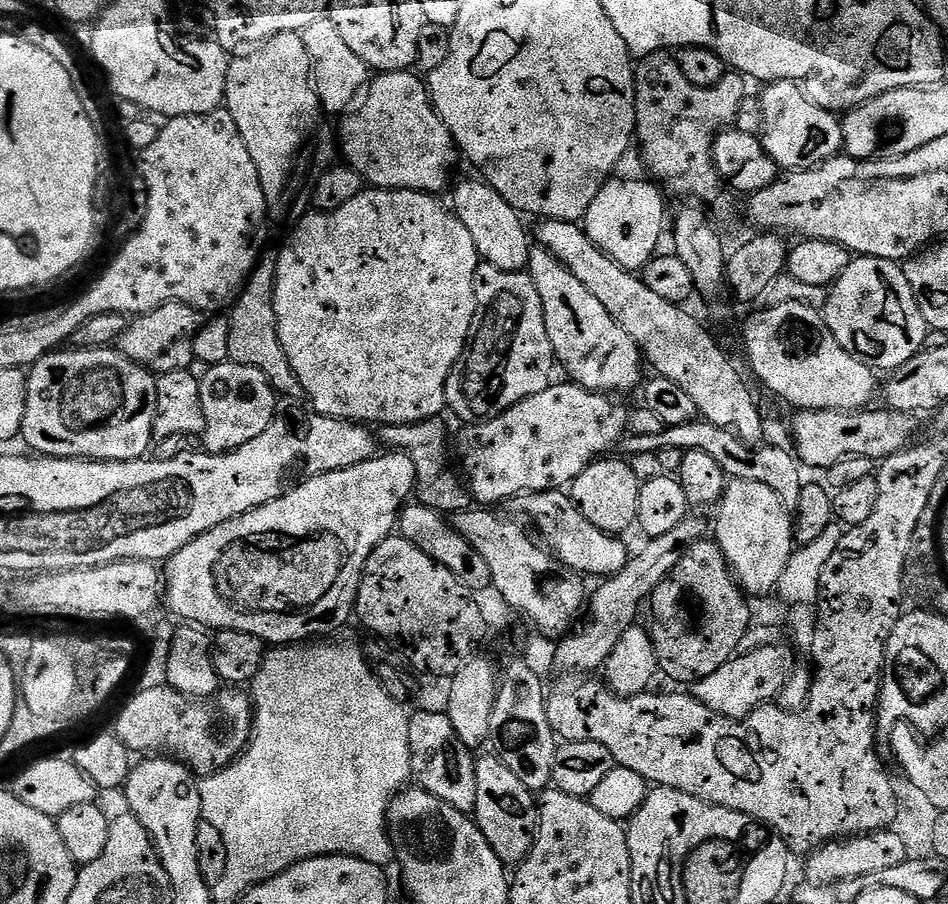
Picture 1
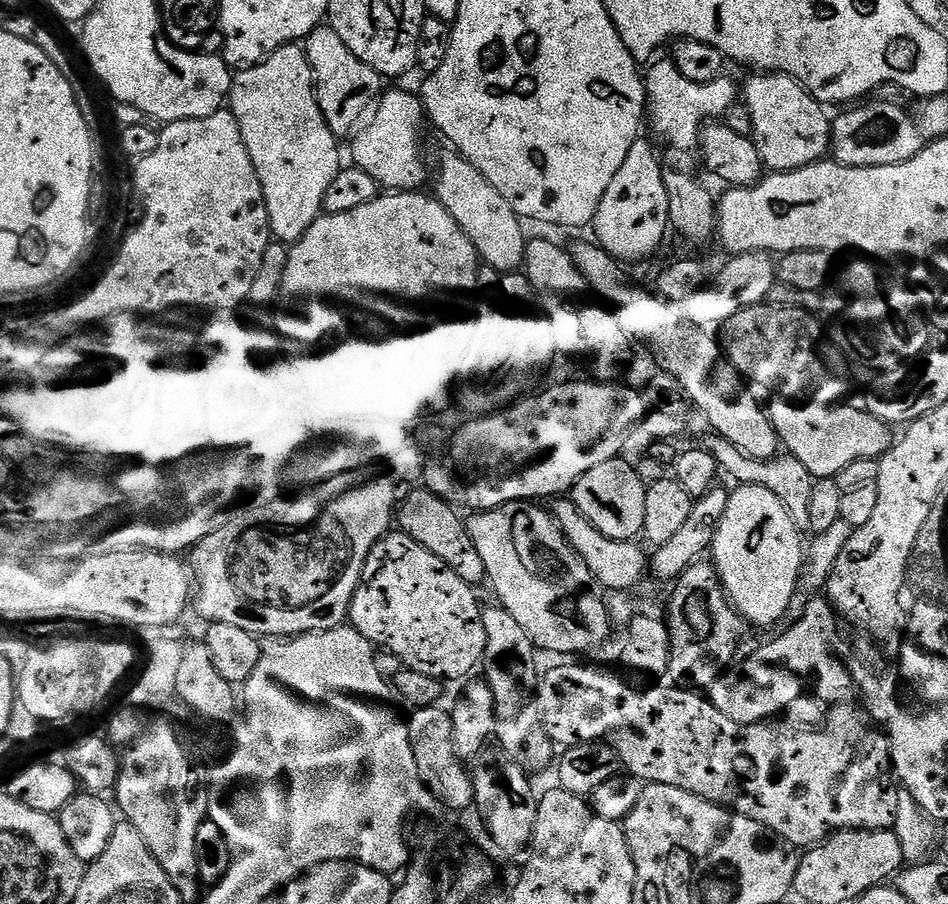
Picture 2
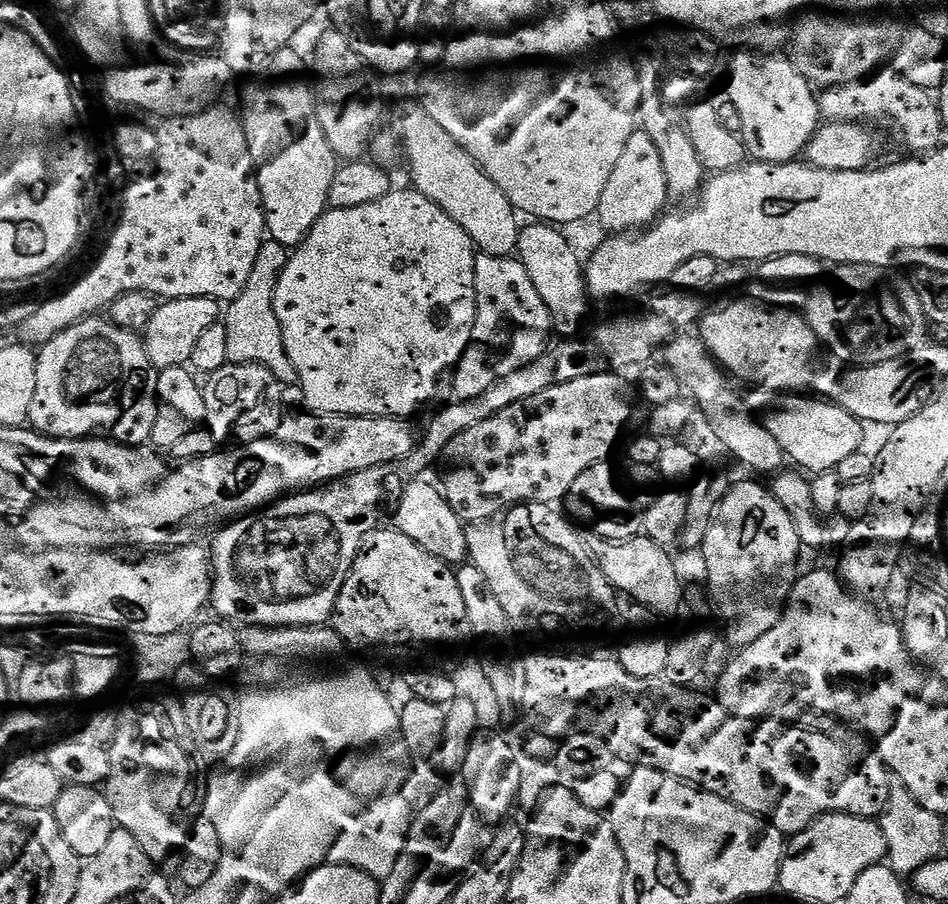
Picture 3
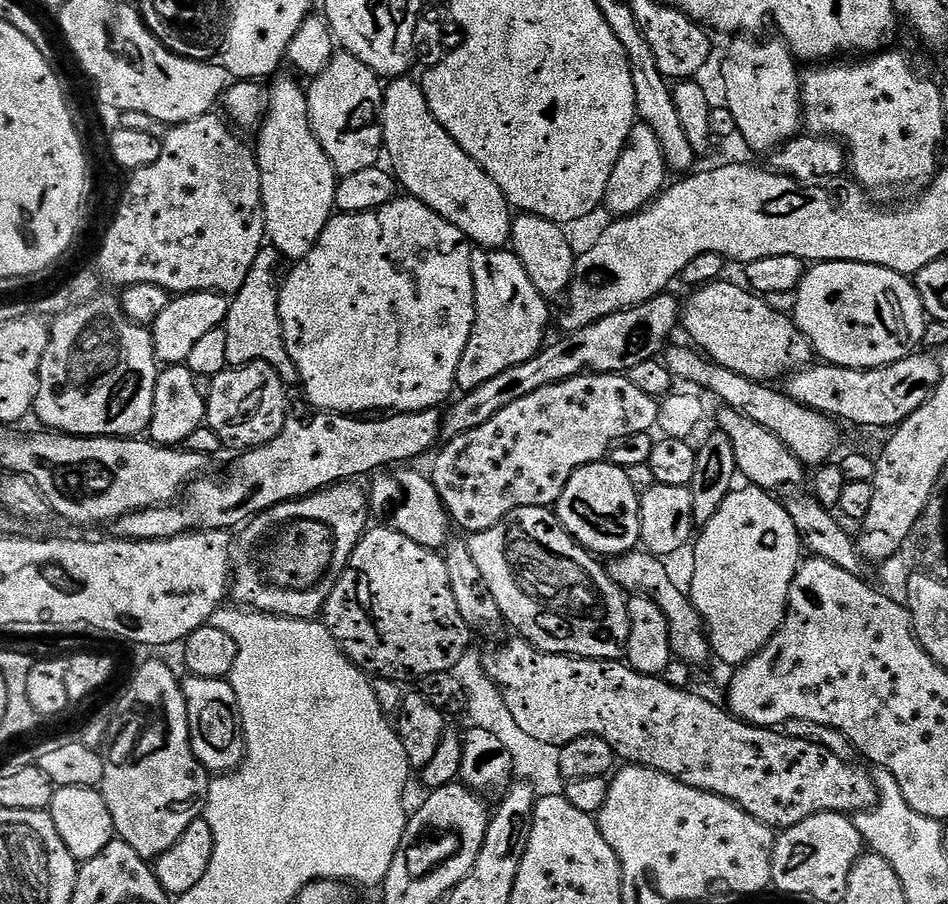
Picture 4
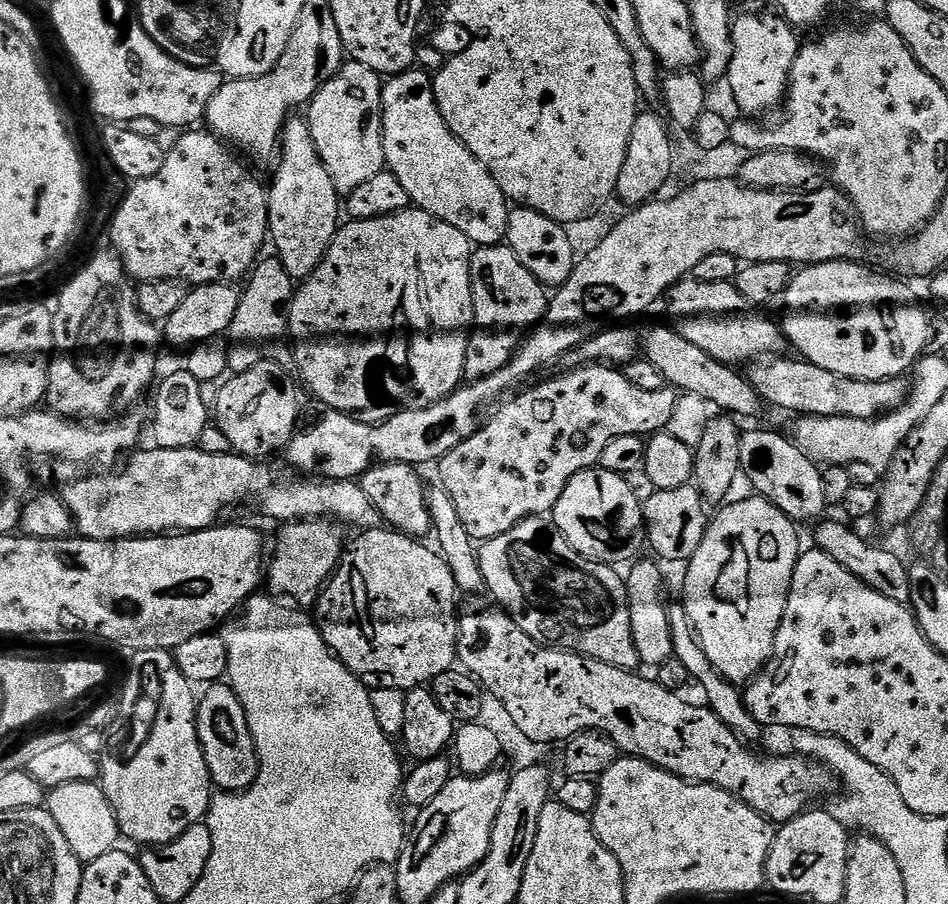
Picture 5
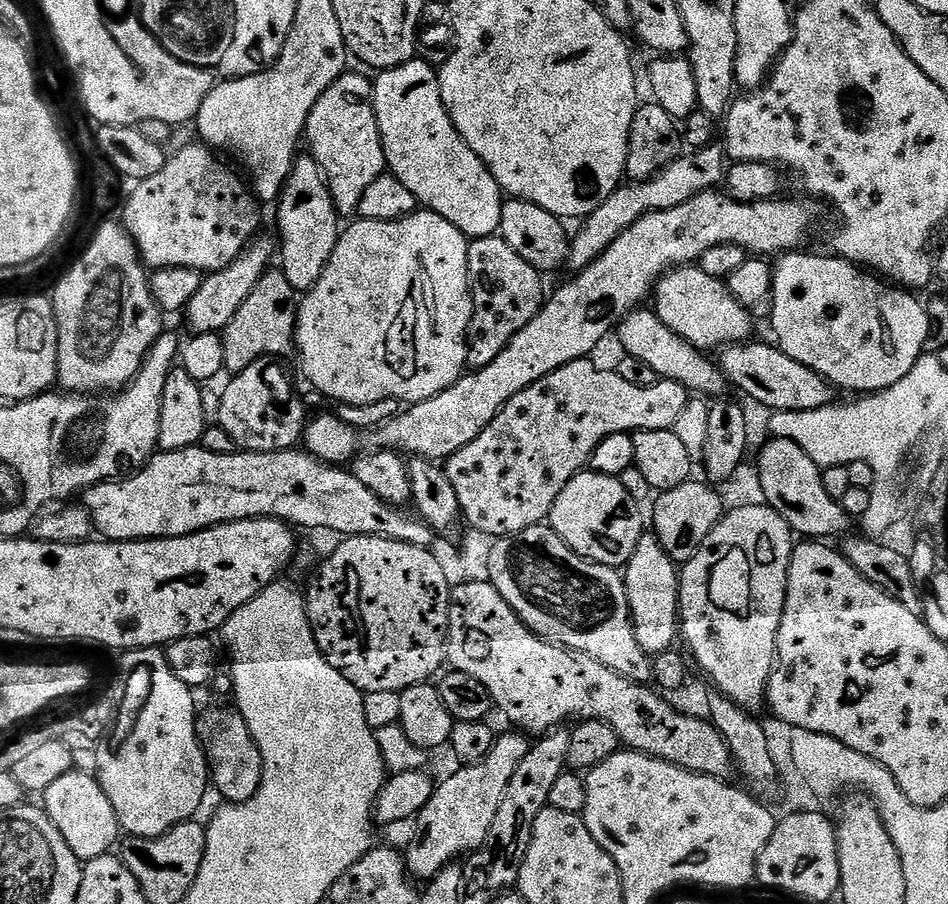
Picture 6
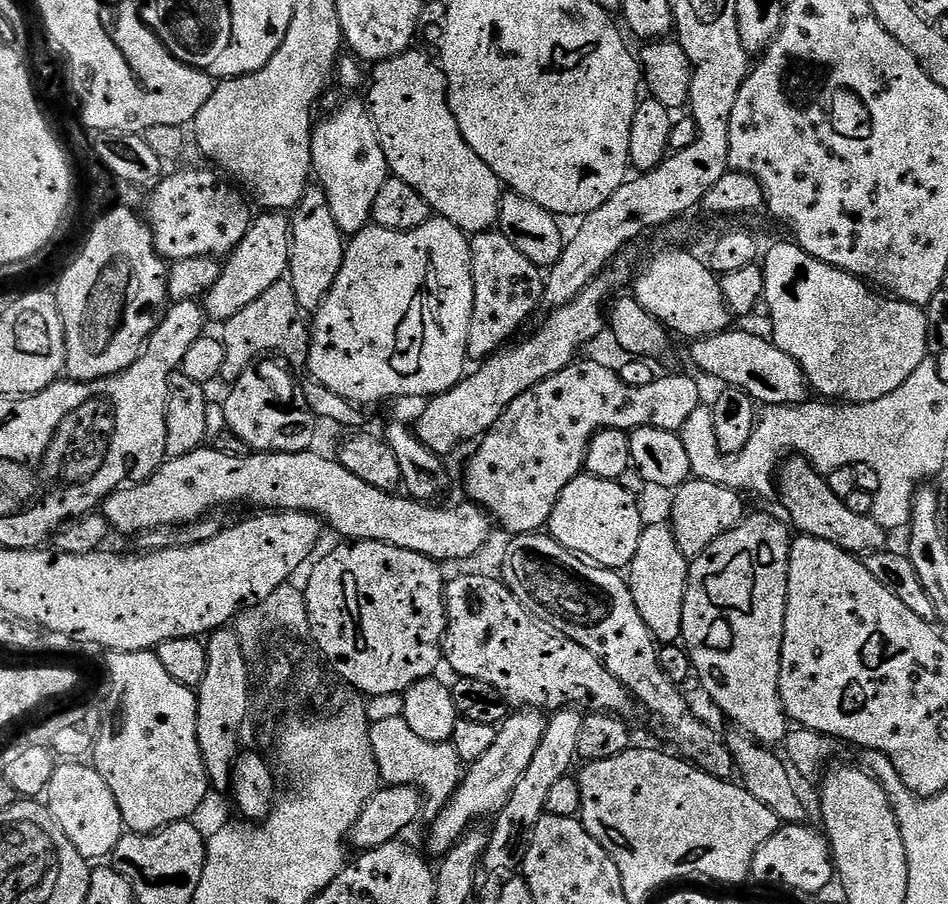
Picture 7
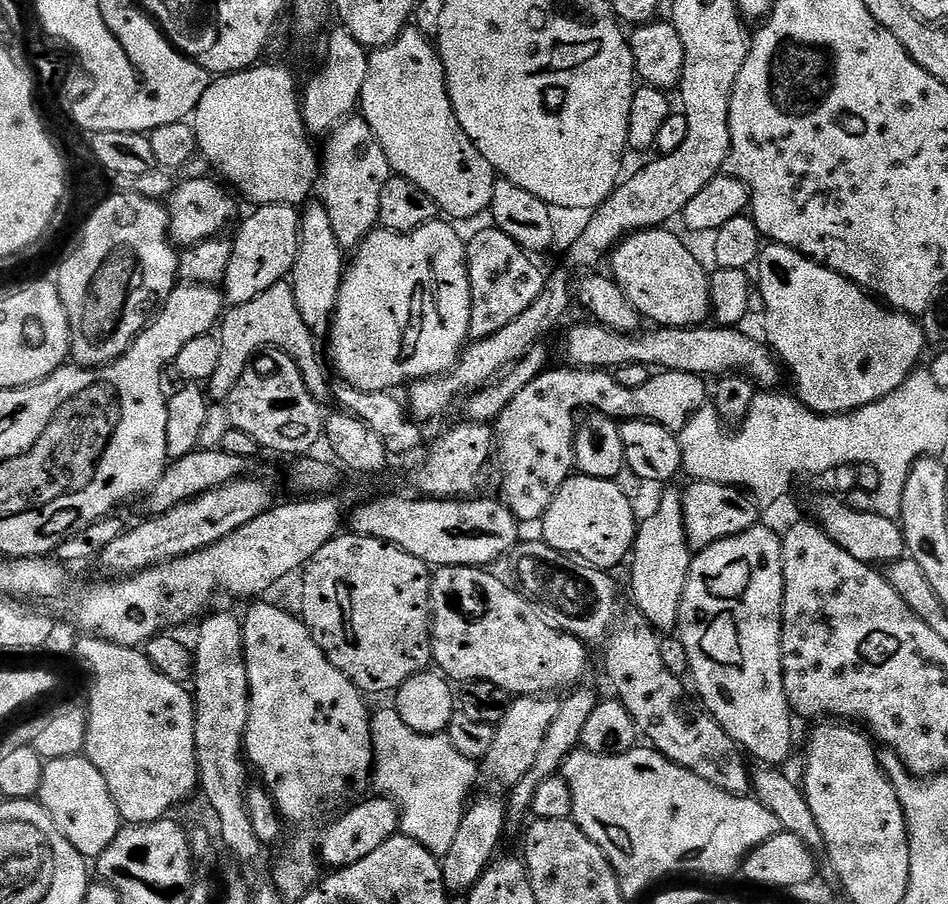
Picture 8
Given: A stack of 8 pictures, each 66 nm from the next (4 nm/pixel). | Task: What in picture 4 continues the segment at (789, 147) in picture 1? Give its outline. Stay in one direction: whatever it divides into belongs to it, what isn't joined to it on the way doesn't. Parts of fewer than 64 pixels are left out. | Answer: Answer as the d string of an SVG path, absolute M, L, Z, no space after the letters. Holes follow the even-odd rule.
M736 38L728 48L724 61L720 64L720 80L724 83L723 103L734 114L734 122L739 139L744 139L756 152L771 153L773 148L795 140L802 128L802 101L800 90L802 76L796 67L797 61L788 51L787 43L783 39L768 40L763 44L760 38Z

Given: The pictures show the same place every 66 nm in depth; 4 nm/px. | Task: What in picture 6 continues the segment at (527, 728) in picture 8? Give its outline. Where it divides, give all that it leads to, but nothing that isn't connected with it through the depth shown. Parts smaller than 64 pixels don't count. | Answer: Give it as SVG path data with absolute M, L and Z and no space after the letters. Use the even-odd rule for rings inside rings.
M519 731L497 735L496 744L485 760L457 767L453 776L437 783L436 792L415 821L416 837L408 844L406 863L409 877L432 879L448 864L459 861L459 856L467 857L482 847L490 834L490 826L494 826L498 806L502 806L502 798L506 798L506 786L510 786L510 778L514 778L514 770L518 770L526 758L529 747L529 737Z

